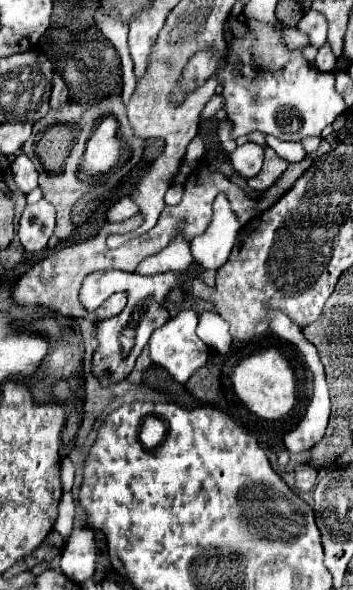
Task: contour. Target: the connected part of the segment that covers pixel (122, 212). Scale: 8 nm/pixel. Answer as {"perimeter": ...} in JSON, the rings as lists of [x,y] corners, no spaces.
{"perimeter":[[[123,197],[121,201],[117,201],[109,211],[107,211],[107,221],[109,223],[123,223],[129,217],[133,217],[137,213],[135,203],[129,197]]]}

